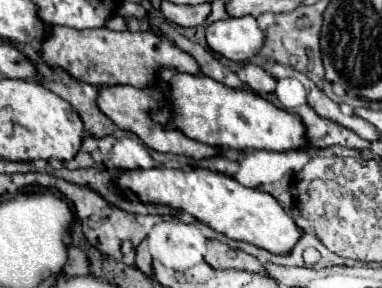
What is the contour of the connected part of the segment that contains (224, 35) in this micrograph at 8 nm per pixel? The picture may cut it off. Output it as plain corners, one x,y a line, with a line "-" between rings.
229,17
207,25
207,45
231,59
249,61
263,47
263,31
259,29
255,17

